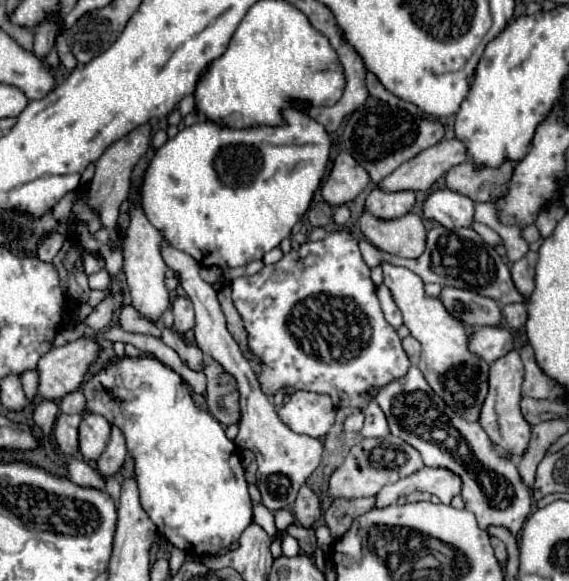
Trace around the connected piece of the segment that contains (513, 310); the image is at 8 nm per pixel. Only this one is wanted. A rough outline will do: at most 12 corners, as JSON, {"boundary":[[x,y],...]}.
{"boundary":[[523,303],[503,309],[503,317],[511,329],[521,329],[527,321]]}

